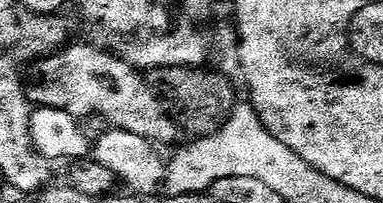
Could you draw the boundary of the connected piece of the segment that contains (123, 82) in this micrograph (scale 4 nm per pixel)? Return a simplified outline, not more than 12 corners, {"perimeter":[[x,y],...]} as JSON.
{"perimeter":[[91,42],[37,59],[29,104],[105,119],[153,145],[182,135],[131,62]]}

